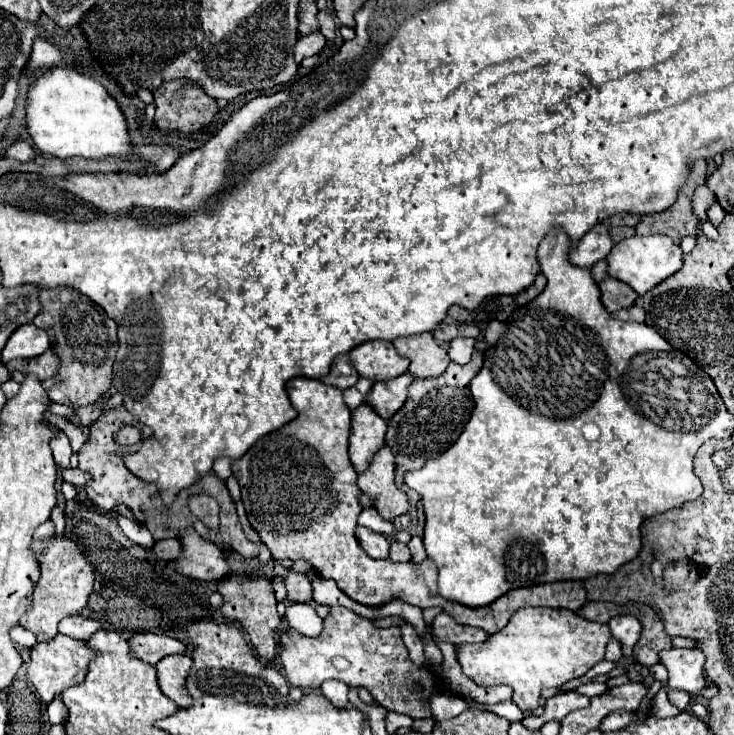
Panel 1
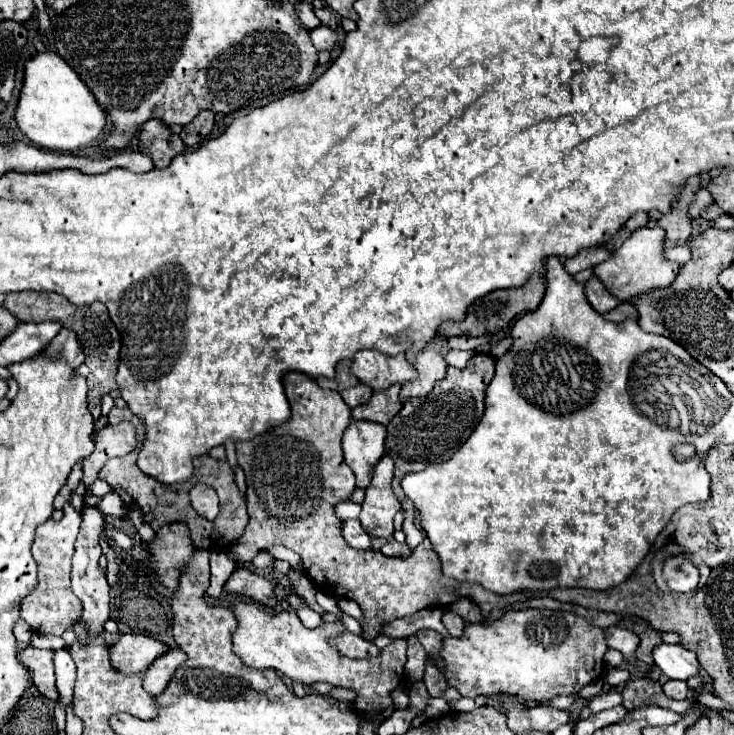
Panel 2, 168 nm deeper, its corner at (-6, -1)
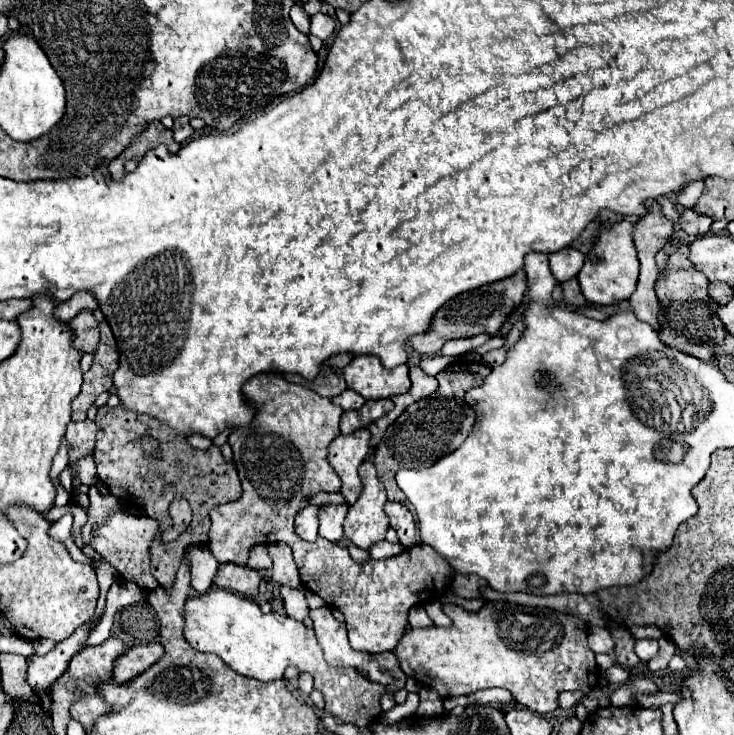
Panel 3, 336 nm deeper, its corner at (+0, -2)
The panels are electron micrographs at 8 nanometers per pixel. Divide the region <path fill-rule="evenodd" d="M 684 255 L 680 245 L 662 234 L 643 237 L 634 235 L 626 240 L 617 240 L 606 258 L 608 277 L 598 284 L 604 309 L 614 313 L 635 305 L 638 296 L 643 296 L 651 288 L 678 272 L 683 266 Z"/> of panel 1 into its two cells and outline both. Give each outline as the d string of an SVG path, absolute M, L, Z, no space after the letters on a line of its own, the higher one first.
M662 234L650 236L631 236L626 240L619 239L607 255L608 277L616 278L631 286L638 296L643 296L663 280L671 277L683 266L684 253L672 239Z
M606 277L598 286L600 289L600 301L603 302L604 309L610 313L635 305L638 293L635 293L635 290L625 282L620 282L616 278Z

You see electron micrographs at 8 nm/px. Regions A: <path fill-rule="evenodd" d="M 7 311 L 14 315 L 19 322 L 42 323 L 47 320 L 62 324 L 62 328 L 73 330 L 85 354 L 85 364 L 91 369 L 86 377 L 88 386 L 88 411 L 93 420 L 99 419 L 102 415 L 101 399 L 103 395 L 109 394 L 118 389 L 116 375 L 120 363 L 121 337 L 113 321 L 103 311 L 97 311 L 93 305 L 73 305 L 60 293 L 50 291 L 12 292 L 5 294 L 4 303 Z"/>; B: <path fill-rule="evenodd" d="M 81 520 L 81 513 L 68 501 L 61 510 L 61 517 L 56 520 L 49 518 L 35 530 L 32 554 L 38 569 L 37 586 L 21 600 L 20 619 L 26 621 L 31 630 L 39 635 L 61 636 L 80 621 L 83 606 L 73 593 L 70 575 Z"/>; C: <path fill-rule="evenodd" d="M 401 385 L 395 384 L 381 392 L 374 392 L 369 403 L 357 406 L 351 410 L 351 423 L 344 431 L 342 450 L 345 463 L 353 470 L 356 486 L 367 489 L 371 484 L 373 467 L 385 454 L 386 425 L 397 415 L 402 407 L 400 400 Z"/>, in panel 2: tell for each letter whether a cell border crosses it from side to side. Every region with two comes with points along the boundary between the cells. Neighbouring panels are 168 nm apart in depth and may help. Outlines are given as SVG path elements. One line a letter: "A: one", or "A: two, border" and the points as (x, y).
A: one
B: one
C: two, border (352, 420), (370, 420), (385, 426)

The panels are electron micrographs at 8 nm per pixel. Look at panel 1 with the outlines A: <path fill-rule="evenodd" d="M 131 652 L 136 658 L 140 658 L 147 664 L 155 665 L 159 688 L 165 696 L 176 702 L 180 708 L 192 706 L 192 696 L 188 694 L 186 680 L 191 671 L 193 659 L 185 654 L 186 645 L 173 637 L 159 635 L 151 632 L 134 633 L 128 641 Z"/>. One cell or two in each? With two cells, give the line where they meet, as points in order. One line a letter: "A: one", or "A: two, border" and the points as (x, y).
A: two, border (184, 653), (167, 655), (154, 664)

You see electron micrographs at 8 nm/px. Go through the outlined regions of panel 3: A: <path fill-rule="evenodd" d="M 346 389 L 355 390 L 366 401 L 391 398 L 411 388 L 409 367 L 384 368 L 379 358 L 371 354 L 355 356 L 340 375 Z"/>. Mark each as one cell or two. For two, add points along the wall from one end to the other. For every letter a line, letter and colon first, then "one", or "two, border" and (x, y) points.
A: one

